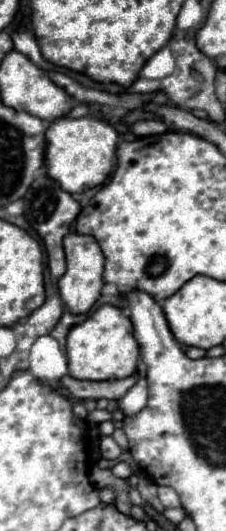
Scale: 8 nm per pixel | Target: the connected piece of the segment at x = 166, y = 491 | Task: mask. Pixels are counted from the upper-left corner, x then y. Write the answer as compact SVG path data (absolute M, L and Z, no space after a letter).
M160 486L160 488L158 488L158 498L160 498L160 502L164 504L164 508L180 506L178 494L176 494L172 488L168 488L168 486Z

